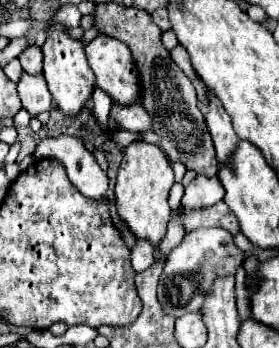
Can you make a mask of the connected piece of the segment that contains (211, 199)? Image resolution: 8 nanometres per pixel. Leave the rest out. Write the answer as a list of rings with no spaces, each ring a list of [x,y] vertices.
[[[196,175],[194,181],[184,191],[182,205],[190,207],[190,209],[200,209],[200,207],[214,205],[222,199],[224,199],[224,187],[218,177]]]

